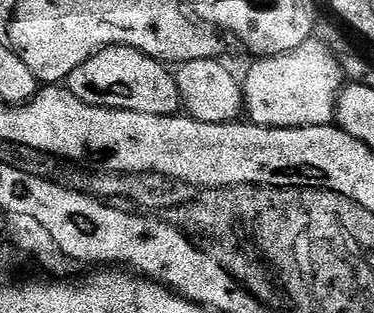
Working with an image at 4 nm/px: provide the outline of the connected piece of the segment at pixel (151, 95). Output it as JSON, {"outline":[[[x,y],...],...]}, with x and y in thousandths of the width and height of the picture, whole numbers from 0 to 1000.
{"outline":[[[334,147],[273,153],[254,179],[241,179],[174,259],[179,291],[238,339],[299,345],[302,351],[356,351],[366,364],[412,371],[465,371],[481,355],[479,262],[452,233],[449,208],[398,185],[388,169]]]}

